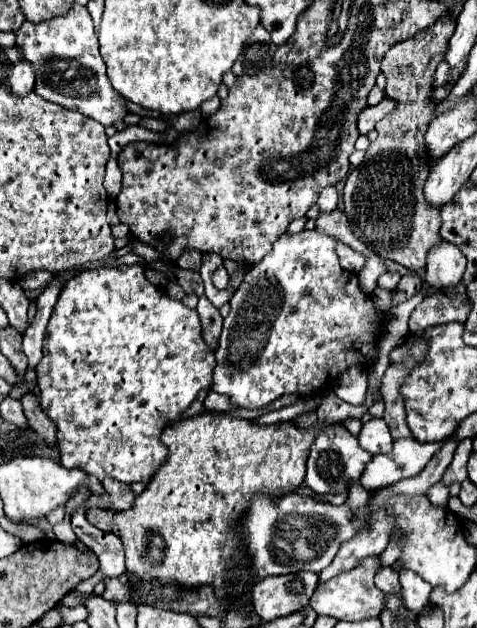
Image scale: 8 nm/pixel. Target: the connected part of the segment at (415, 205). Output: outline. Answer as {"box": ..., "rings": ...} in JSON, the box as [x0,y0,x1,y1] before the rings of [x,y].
{"box":[344,17,454,273],"rings":[[[444,17],[412,39],[390,47],[382,59],[382,73],[388,81],[386,95],[396,101],[396,109],[376,123],[378,137],[370,143],[364,163],[352,169],[344,185],[344,213],[354,235],[380,257],[396,261],[414,273],[426,267],[428,251],[442,243],[438,235],[440,209],[430,209],[422,191],[430,173],[422,147],[424,133],[438,105],[430,101],[434,71],[444,61],[452,33],[454,21]]]}

